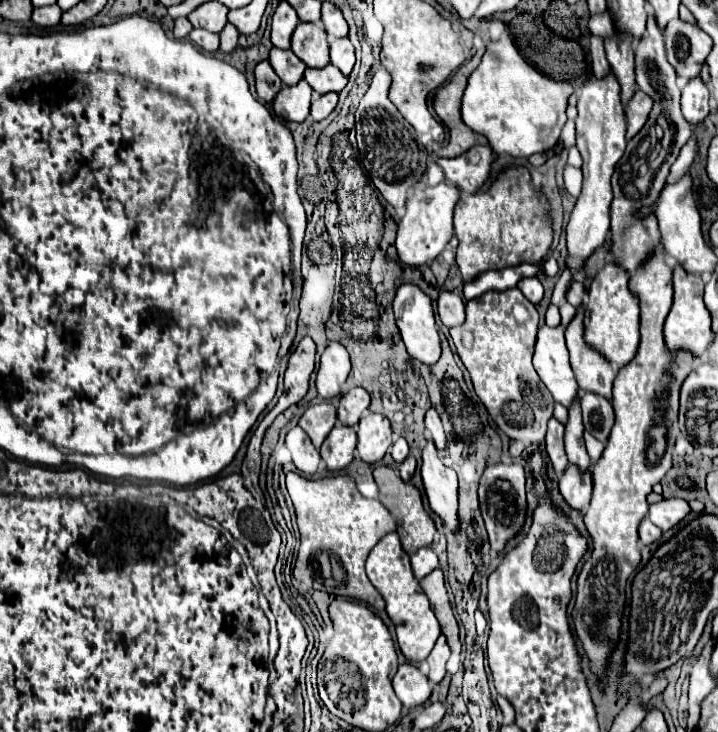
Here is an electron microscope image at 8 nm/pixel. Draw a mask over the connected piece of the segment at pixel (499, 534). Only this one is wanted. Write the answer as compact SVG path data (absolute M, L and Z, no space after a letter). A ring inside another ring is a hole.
M492 464L484 470L480 478L480 488L478 488L478 498L480 498L480 510L482 518L486 522L486 530L490 536L490 546L494 552L502 552L506 542L520 532L524 524L524 514L526 514L526 490L524 490L526 478L524 478L524 468L522 464Z

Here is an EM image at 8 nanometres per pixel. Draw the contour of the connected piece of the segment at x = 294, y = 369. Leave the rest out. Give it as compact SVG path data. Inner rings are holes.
M302 338L300 344L296 346L296 350L292 352L290 360L288 360L288 368L286 368L286 374L284 374L284 394L280 396L278 404L264 416L264 420L256 428L250 446L260 444L260 438L264 434L264 430L272 424L272 420L280 412L284 412L292 404L298 404L306 396L308 380L310 380L310 374L314 370L314 354L316 354L316 344L312 342L312 338Z

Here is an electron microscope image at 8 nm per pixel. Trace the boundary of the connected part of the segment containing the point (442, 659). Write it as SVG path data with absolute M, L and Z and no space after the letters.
M440 636L436 640L436 646L434 650L430 652L428 656L428 666L430 666L430 672L428 672L428 678L432 684L438 684L444 674L446 674L446 662L450 658L450 648L448 648L448 642L446 642L446 636Z

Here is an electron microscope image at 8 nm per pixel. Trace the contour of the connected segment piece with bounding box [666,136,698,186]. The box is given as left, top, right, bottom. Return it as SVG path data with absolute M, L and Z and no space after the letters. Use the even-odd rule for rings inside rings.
M692 136L692 138L688 140L688 144L684 144L684 148L680 150L676 162L672 164L670 174L668 174L668 178L666 178L666 186L672 184L672 180L680 180L680 176L686 176L686 174L688 174L692 162L694 162L694 158L696 158L696 154L698 154L698 138Z

